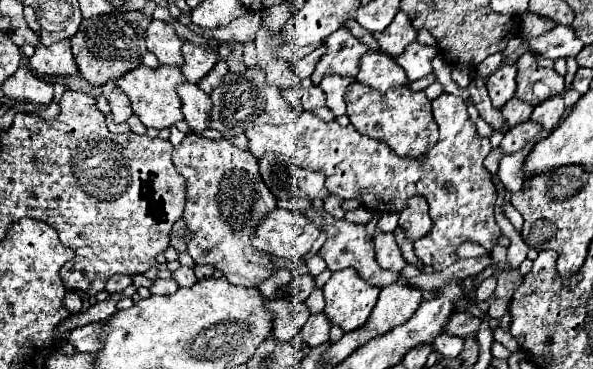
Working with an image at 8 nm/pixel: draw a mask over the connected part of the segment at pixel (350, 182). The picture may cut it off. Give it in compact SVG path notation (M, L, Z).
M441 94L439 98L433 100L433 118L439 126L439 142L427 154L423 154L419 158L403 158L403 156L395 154L385 142L379 142L369 136L359 134L351 124L339 126L337 120L325 122L325 120L319 120L313 112L303 112L297 118L297 122L293 122L293 124L255 126L255 128L247 130L245 136L249 138L249 152L255 158L261 158L265 152L285 154L285 156L293 158L293 162L297 162L299 166L305 166L305 168L325 174L327 190L331 190L331 194L337 194L343 200L355 198L361 204L365 204L365 208L373 210L373 212L401 212L405 206L405 200L409 196L413 196L413 194L425 196L431 206L433 230L429 234L425 234L425 238L421 236L415 240L415 254L419 256L419 260L423 264L429 264L435 270L443 270L457 260L457 248L467 240L481 244L485 248L485 254L489 256L493 246L501 238L501 230L493 218L497 188L491 182L491 174L483 166L485 156L493 148L489 144L489 138L479 138L479 134L475 130L475 122L469 120L467 100L461 96L453 96L453 94Z

